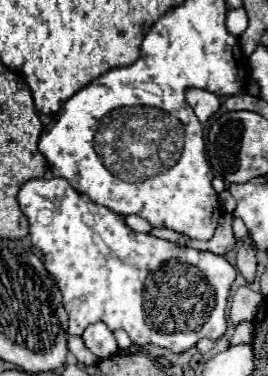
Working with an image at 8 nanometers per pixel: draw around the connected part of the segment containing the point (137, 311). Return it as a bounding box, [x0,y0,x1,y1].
[18,178,236,354]

